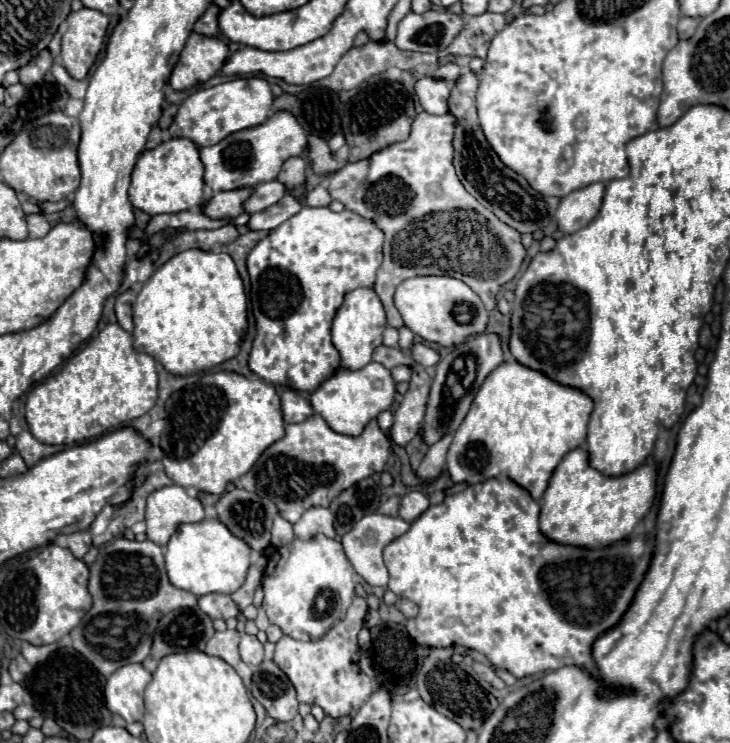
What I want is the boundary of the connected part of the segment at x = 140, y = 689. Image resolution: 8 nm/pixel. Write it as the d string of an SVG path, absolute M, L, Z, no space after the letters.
M126 664L118 668L104 686L104 700L112 714L120 714L126 722L142 720L144 716L144 690L152 674L142 664Z

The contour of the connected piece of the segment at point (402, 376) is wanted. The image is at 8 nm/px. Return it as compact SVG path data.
M394 366L392 370L392 378L394 382L410 382L410 376L412 376L412 366Z

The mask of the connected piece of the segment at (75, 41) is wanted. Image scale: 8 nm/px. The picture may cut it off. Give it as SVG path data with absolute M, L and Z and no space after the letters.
M82 8L68 16L68 30L62 36L60 58L70 76L78 80L86 78L102 48L106 30L108 16L98 10Z

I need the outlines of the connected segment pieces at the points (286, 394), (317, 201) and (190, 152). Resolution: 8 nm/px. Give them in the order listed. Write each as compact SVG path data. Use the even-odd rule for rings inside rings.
M284 390L282 392L282 412L284 412L284 422L304 422L314 410L308 400L304 400L296 390Z
M318 184L314 190L306 194L306 206L328 206L332 202L326 184Z
M172 138L152 150L144 150L134 166L128 194L134 208L150 216L198 208L204 198L204 164L198 156L198 146L188 138Z

